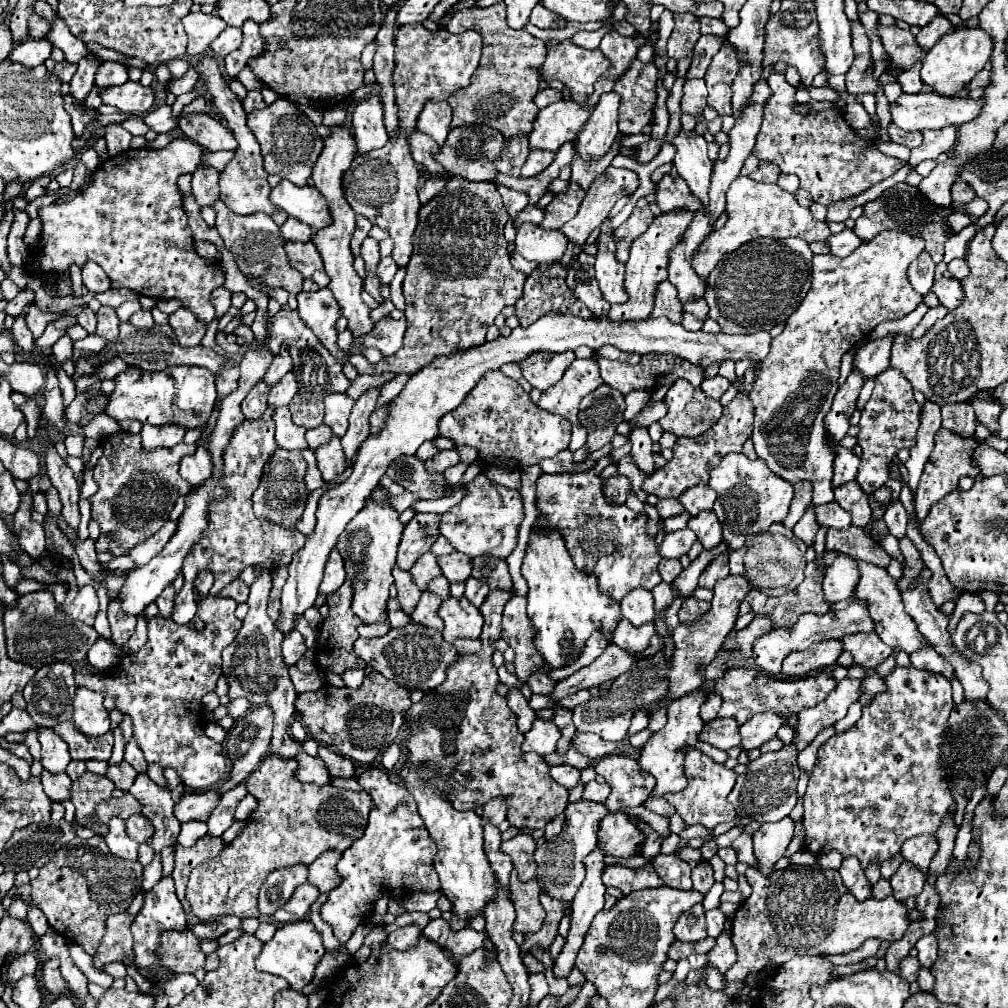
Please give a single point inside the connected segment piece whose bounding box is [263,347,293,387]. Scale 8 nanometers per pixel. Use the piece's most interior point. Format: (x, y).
(282, 363)

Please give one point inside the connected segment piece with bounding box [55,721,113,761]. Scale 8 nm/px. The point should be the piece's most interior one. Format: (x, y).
(82, 749)

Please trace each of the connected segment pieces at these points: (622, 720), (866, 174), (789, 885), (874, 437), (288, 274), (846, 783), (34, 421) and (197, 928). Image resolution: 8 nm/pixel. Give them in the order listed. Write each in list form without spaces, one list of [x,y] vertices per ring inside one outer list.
[[[653,655],[647,659],[641,659],[631,667],[631,671],[619,675],[609,691],[601,689],[597,697],[591,697],[589,701],[577,705],[573,709],[573,723],[577,731],[587,731],[587,733],[597,733],[605,741],[621,741],[629,729],[631,717],[637,707],[651,709],[653,703],[665,699],[667,693],[667,681],[665,681],[665,671],[669,669],[669,661],[665,661],[663,655]]]
[[[771,73],[769,75],[769,87],[773,89],[773,97],[767,101],[767,107],[765,107],[765,115],[763,115],[763,123],[761,123],[761,129],[759,129],[759,135],[757,135],[757,143],[755,143],[755,149],[753,149],[753,155],[759,159],[759,161],[773,161],[779,165],[779,169],[783,173],[795,173],[799,177],[799,183],[805,191],[809,191],[811,199],[815,203],[821,203],[821,205],[831,205],[835,201],[841,201],[841,199],[849,199],[849,197],[857,197],[859,193],[867,191],[869,187],[873,187],[875,183],[891,177],[893,173],[897,173],[905,163],[899,161],[899,159],[893,159],[893,157],[887,157],[883,153],[879,153],[877,149],[869,147],[869,141],[861,139],[849,125],[847,121],[843,119],[843,113],[839,109],[825,109],[821,113],[811,113],[807,117],[799,115],[793,105],[795,105],[795,87],[791,87],[787,81],[785,81],[785,75],[783,73]]]
[[[819,863],[813,865],[791,865],[787,869],[775,871],[771,877],[759,875],[757,869],[749,867],[745,873],[753,893],[751,897],[737,909],[733,919],[733,945],[737,949],[737,961],[725,973],[729,981],[723,991],[729,991],[731,997],[739,997],[743,989],[743,981],[749,973],[763,971],[767,965],[783,965],[797,955],[837,955],[849,953],[863,945],[865,939],[875,937],[879,941],[897,941],[905,935],[909,927],[909,911],[903,903],[895,901],[891,895],[885,899],[869,897],[865,901],[857,901],[843,885],[841,877],[833,869],[825,869]]]
[[[887,367],[883,373],[875,377],[875,389],[859,421],[857,441],[863,449],[863,457],[855,481],[867,495],[871,495],[873,491],[885,485],[885,481],[889,479],[889,467],[893,457],[901,449],[913,447],[917,427],[919,427],[919,405],[913,399],[913,387],[911,383],[907,383],[907,379],[903,379],[899,369]]]
[[[223,201],[215,203],[213,209],[217,211],[217,223],[215,223],[215,227],[217,227],[221,239],[225,241],[225,247],[233,253],[239,271],[247,279],[257,279],[257,281],[265,283],[271,289],[273,287],[283,287],[291,295],[299,295],[301,285],[303,285],[303,275],[289,265],[287,253],[283,249],[285,239],[281,237],[279,225],[275,225],[271,221],[271,217],[267,217],[263,213],[255,213],[255,215],[247,215],[247,217],[237,215]]]
[[[895,667],[895,671],[891,675],[885,677],[887,683],[887,691],[881,695],[875,695],[875,699],[871,701],[871,705],[863,707],[863,715],[861,719],[847,731],[833,735],[827,743],[823,743],[819,747],[817,753],[817,763],[813,769],[813,775],[809,777],[809,785],[807,785],[807,793],[803,797],[803,805],[805,805],[805,815],[803,815],[803,825],[805,825],[805,851],[813,853],[813,855],[823,855],[829,851],[839,851],[843,857],[857,857],[863,867],[867,867],[869,863],[883,863],[885,859],[889,859],[891,855],[899,853],[901,845],[905,839],[909,839],[911,835],[921,835],[921,833],[937,833],[941,819],[947,815],[947,807],[951,807],[955,803],[955,799],[949,793],[949,787],[945,783],[945,765],[941,759],[941,745],[945,743],[945,733],[949,731],[949,713],[953,709],[953,699],[951,699],[951,683],[947,683],[947,679],[941,679],[941,675],[935,675],[931,671],[921,671],[915,667]]]
[[[35,400],[26,402],[19,407],[27,421],[27,437],[32,440],[37,435],[37,425],[40,418],[40,410]]]
[[[187,903],[187,907],[185,907],[185,911],[189,911],[189,913],[187,913],[187,929],[192,931],[199,939],[216,940],[219,939],[221,935],[225,935],[227,931],[237,929],[237,927],[241,925],[241,921],[235,919],[235,917],[217,917],[217,919],[213,919],[213,921],[199,921],[199,919],[191,913],[189,903]]]

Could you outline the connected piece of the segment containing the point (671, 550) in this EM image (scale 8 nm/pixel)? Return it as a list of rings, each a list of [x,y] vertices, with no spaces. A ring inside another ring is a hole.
[[[679,529],[679,531],[673,531],[673,533],[667,533],[665,539],[663,539],[663,545],[659,549],[661,557],[681,557],[681,555],[687,555],[691,545],[695,543],[695,533],[691,529]]]

